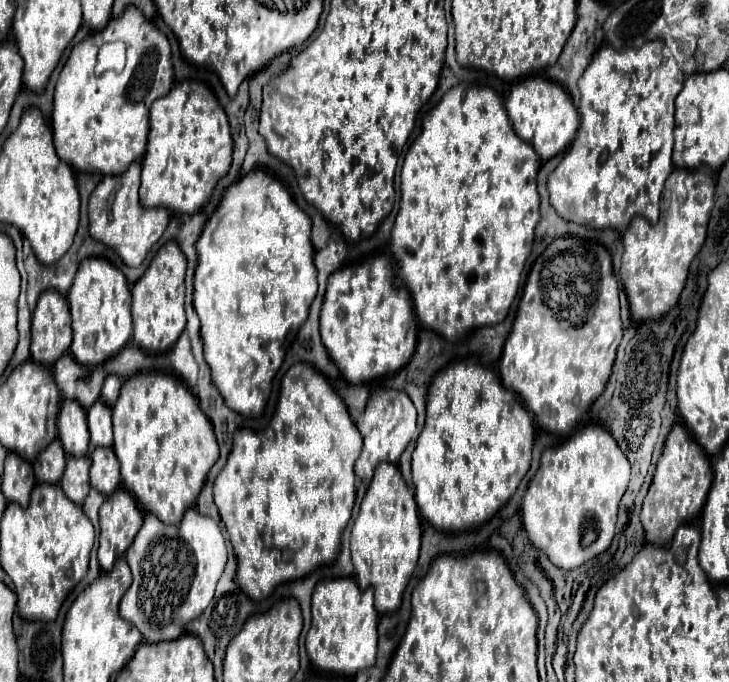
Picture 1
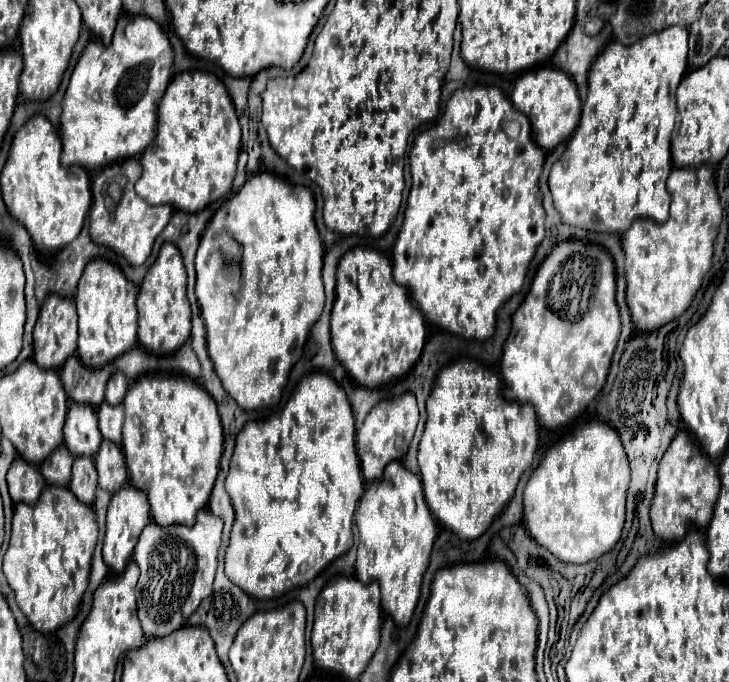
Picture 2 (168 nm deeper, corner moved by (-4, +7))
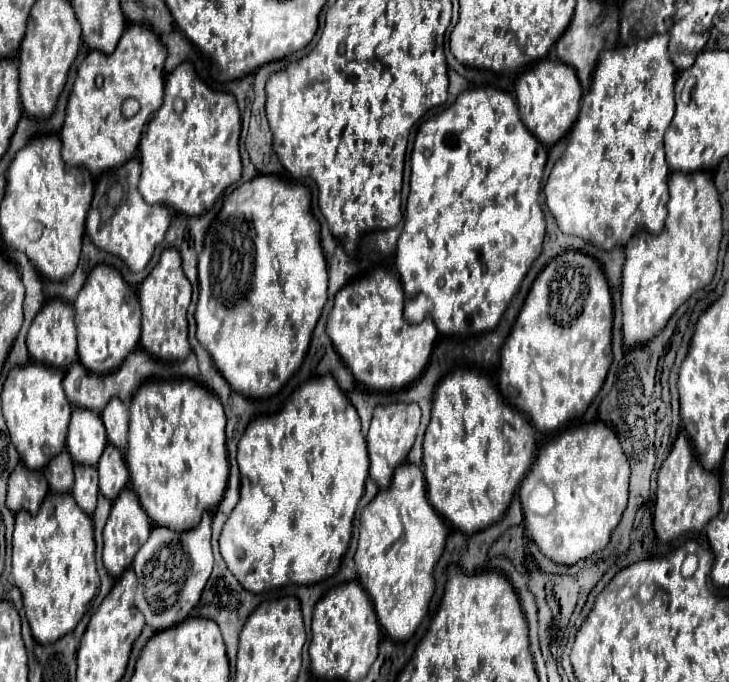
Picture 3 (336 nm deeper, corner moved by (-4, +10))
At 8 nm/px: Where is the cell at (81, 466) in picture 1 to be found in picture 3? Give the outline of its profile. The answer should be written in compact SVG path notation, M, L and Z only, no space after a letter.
M74 465L74 475L76 483L72 489L72 497L86 515L92 515L98 499L98 471L96 467Z

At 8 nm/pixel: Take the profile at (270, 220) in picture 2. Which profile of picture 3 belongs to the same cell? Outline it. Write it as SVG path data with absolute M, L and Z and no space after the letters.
M258 175L248 183L242 183L240 187L236 187L232 191L232 195L226 199L222 211L218 213L216 221L212 221L208 233L206 233L206 241L204 241L204 251L200 255L198 261L198 281L200 281L200 299L196 305L196 325L198 325L198 341L202 343L202 347L208 349L208 353L212 355L218 371L222 373L222 377L230 383L230 387L234 391L238 391L240 395L244 395L246 399L260 399L260 397L272 397L280 391L280 387L292 377L292 373L302 365L306 349L310 345L310 337L312 331L316 327L316 321L322 313L322 307L326 303L326 291L328 291L328 273L326 273L326 257L322 253L322 245L320 245L320 227L318 221L312 217L310 213L310 191L304 185L294 185L294 183L286 183L280 177L274 175Z

